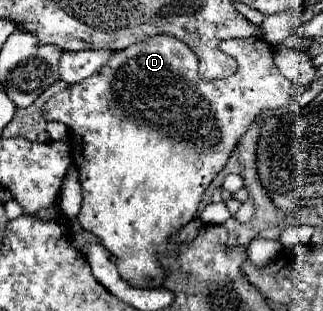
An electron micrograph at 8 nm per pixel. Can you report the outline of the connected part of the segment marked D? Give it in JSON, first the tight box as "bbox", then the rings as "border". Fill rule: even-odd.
{"bbox":[43,34,293,288],"border":[[[159,34],[153,38],[145,38],[139,40],[135,44],[131,44],[125,50],[115,52],[109,62],[97,72],[93,74],[89,80],[79,82],[75,86],[65,88],[63,92],[51,96],[43,108],[43,116],[47,122],[63,122],[69,128],[69,146],[71,146],[71,156],[73,156],[73,166],[79,170],[79,182],[81,182],[81,192],[83,192],[83,202],[81,202],[81,210],[77,214],[77,220],[81,224],[83,230],[93,232],[95,236],[101,238],[101,244],[111,250],[119,260],[117,260],[117,268],[121,278],[125,278],[131,286],[135,288],[159,288],[163,284],[163,268],[157,262],[157,254],[161,252],[175,252],[177,244],[169,244],[169,236],[175,234],[183,224],[187,224],[189,220],[195,218],[197,208],[199,208],[199,200],[205,192],[205,188],[211,184],[211,180],[217,176],[217,172],[221,172],[227,164],[229,154],[235,150],[239,138],[247,132],[249,124],[253,122],[253,118],[269,108],[279,108],[285,106],[293,100],[293,82],[287,80],[275,66],[275,50],[271,44],[267,44],[265,40],[257,40],[257,38],[235,38],[235,40],[223,40],[219,44],[221,52],[225,52],[227,56],[233,56],[237,60],[238,69],[235,74],[223,78],[223,80],[213,80],[213,82],[203,82],[199,76],[199,60],[193,54],[193,50],[189,50],[189,46],[185,46],[185,42],[167,36],[167,34]]]}

